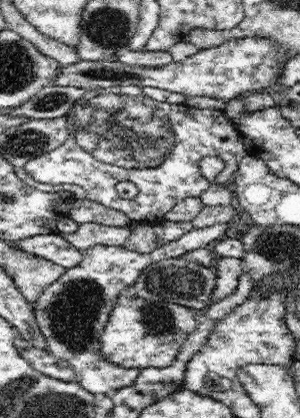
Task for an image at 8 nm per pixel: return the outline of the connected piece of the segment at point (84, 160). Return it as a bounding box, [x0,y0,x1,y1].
[25,86,248,225]

